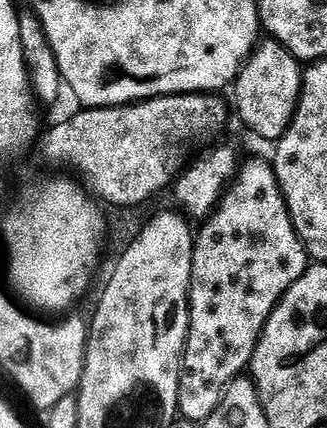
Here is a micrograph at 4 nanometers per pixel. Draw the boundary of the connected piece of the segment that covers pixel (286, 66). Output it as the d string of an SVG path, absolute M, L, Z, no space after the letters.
M263 39L246 60L232 85L232 108L236 116L242 119L243 126L255 132L262 140L278 141L289 130L298 109L298 100L302 96L303 71L303 65L280 41Z

